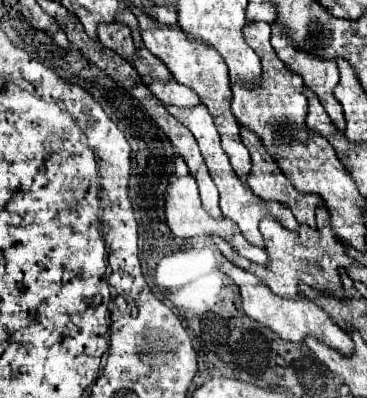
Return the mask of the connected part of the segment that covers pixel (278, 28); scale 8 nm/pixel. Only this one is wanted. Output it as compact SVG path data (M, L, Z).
M272 22L272 46L274 46L276 54L280 56L280 60L286 60L286 64L304 78L304 84L312 92L316 92L316 96L320 98L328 116L332 118L332 122L340 130L344 130L344 112L332 92L334 86L338 84L336 60L324 60L324 58L310 56L310 54L298 50L290 42L284 26L276 24L276 22Z

